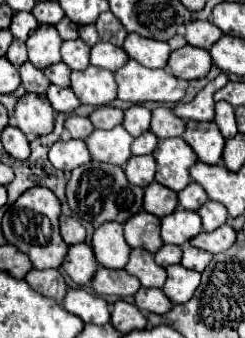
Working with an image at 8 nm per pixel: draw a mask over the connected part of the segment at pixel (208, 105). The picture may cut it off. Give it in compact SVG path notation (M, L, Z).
M221 72L215 80L211 80L191 102L183 104L179 102L173 112L183 118L183 120L213 120L215 116L215 102L213 102L213 94L223 88L227 84L227 74Z

